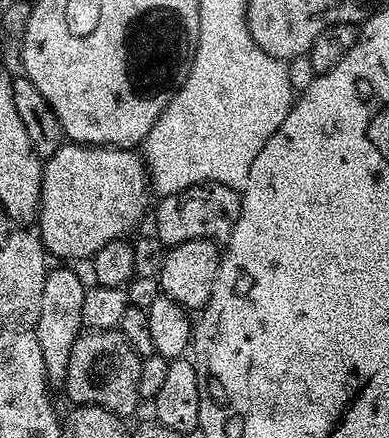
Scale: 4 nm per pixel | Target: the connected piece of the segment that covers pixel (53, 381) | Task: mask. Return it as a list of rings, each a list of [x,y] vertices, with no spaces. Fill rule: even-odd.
[[[70,269],[49,270],[46,274],[44,289],[41,290],[40,313],[33,327],[40,351],[43,354],[47,384],[54,389],[63,388],[66,384],[69,358],[72,345],[82,331],[83,301],[85,282]]]

